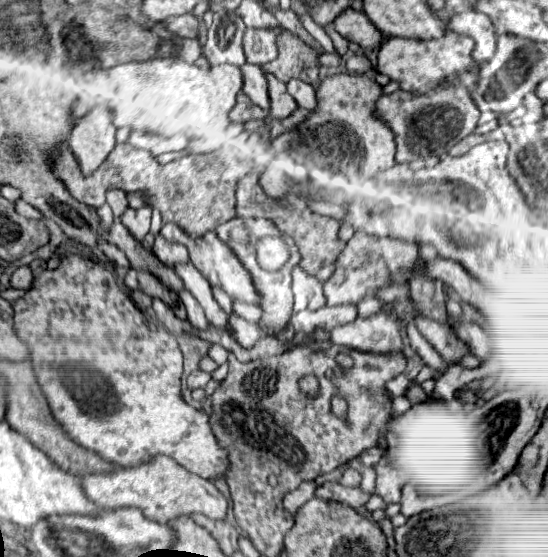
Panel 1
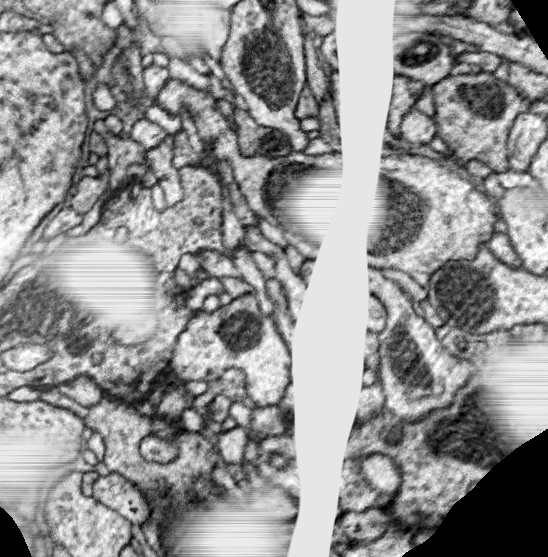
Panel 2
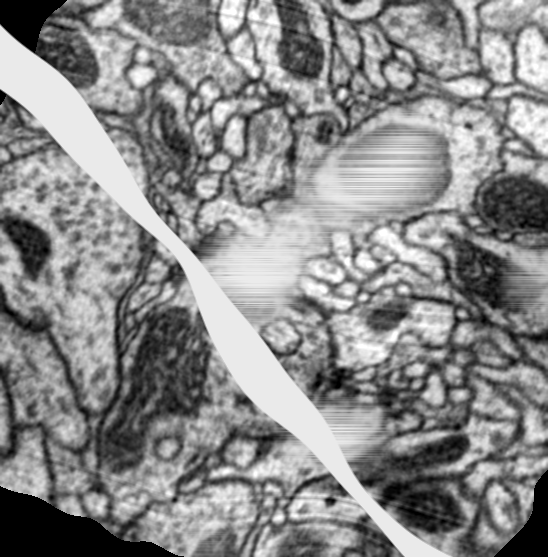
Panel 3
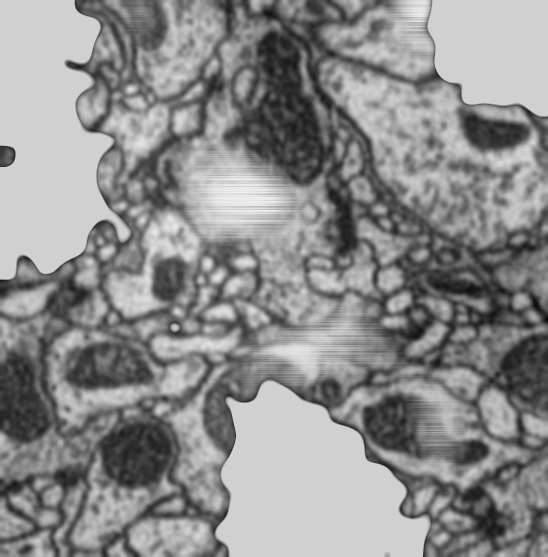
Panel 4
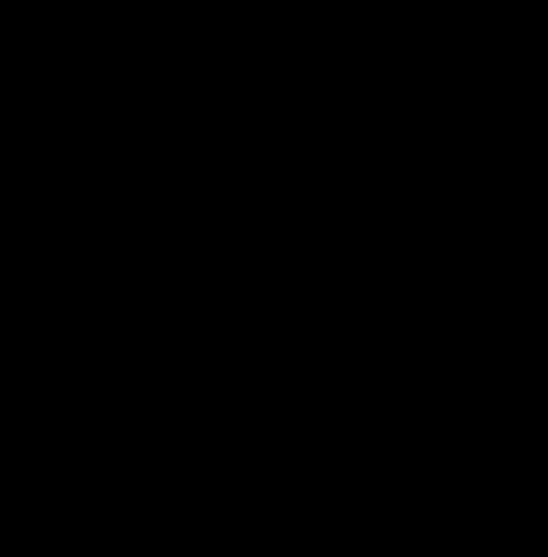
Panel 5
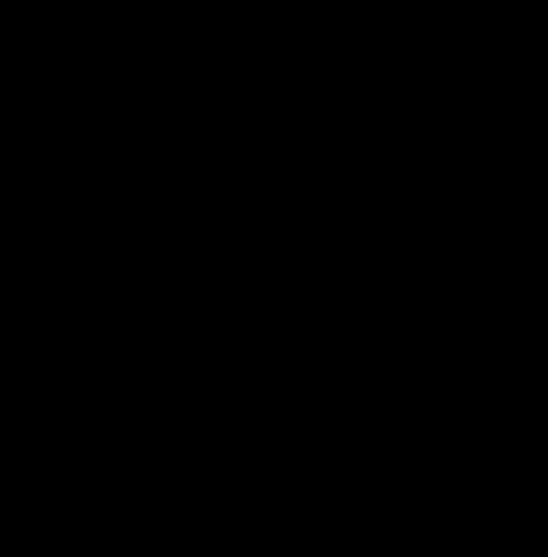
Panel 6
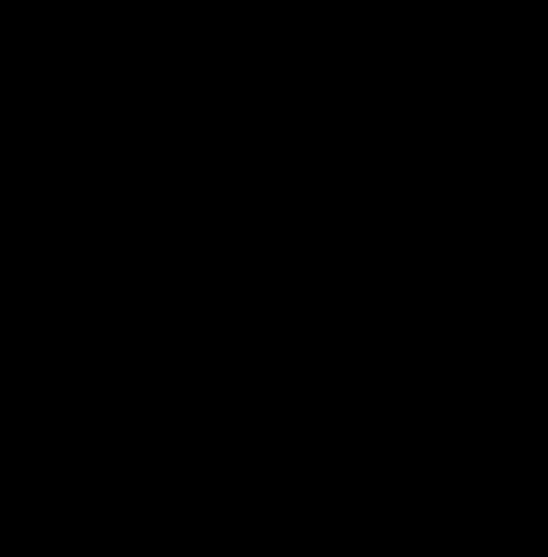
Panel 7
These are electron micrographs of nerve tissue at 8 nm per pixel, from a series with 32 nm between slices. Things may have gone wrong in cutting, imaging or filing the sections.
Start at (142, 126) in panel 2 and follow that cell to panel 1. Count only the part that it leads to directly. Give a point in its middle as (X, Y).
(164, 251)

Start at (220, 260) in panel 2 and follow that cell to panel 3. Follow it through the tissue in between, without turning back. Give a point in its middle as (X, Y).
(323, 269)

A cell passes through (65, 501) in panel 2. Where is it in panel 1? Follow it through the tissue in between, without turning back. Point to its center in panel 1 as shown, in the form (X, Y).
(459, 544)

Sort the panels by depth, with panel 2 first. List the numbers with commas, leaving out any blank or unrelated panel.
2, 4, 3, 1

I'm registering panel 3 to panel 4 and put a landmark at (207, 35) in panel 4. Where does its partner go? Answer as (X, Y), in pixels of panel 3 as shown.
(170, 517)

